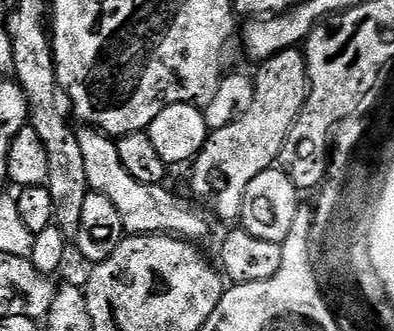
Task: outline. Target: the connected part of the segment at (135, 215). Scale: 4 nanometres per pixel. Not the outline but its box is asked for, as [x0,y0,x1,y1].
[78,127,209,243]

